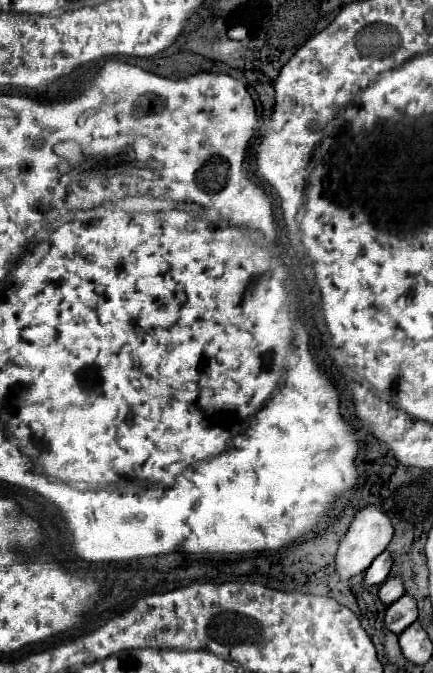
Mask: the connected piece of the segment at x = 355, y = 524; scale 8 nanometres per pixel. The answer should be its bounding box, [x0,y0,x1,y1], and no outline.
[336,504,394,580]

